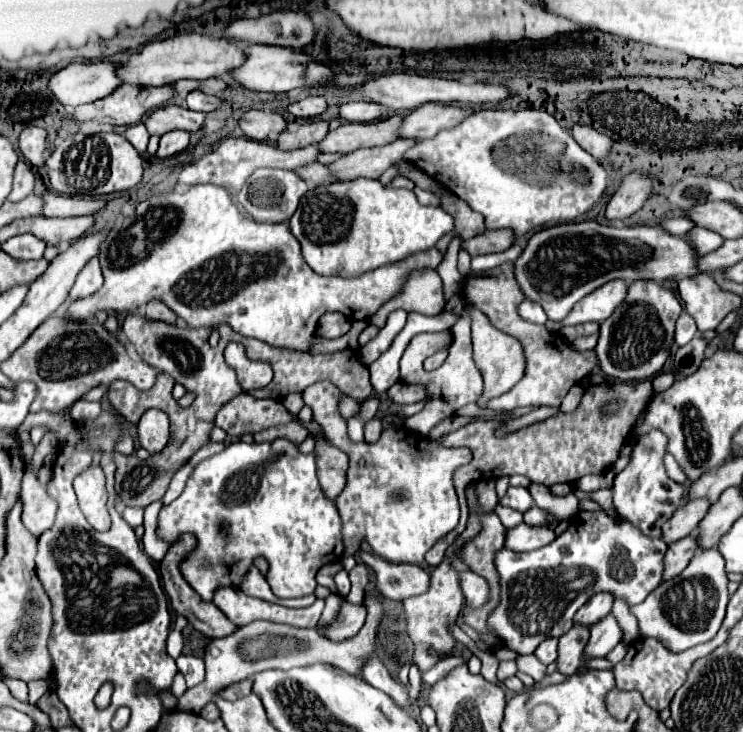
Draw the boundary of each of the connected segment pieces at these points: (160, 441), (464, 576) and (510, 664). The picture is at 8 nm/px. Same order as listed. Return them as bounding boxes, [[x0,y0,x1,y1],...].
[[137,409,169,455],[459,571,489,607],[497,661,517,681]]

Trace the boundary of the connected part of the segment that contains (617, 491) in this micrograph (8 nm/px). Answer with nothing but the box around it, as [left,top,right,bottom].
[613,429,685,537]

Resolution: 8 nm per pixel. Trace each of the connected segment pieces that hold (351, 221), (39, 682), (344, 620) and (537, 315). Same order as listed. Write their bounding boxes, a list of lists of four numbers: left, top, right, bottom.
[[289,179,453,277],[29,679,49,703],[321,597,367,641],[519,301,547,325]]

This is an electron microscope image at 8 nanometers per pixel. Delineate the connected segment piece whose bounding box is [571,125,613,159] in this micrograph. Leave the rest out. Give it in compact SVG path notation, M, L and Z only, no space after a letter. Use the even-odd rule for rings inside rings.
M573 125L571 135L595 159L603 159L609 153L611 143L613 143L609 137L597 133L593 127L585 127L585 125Z

